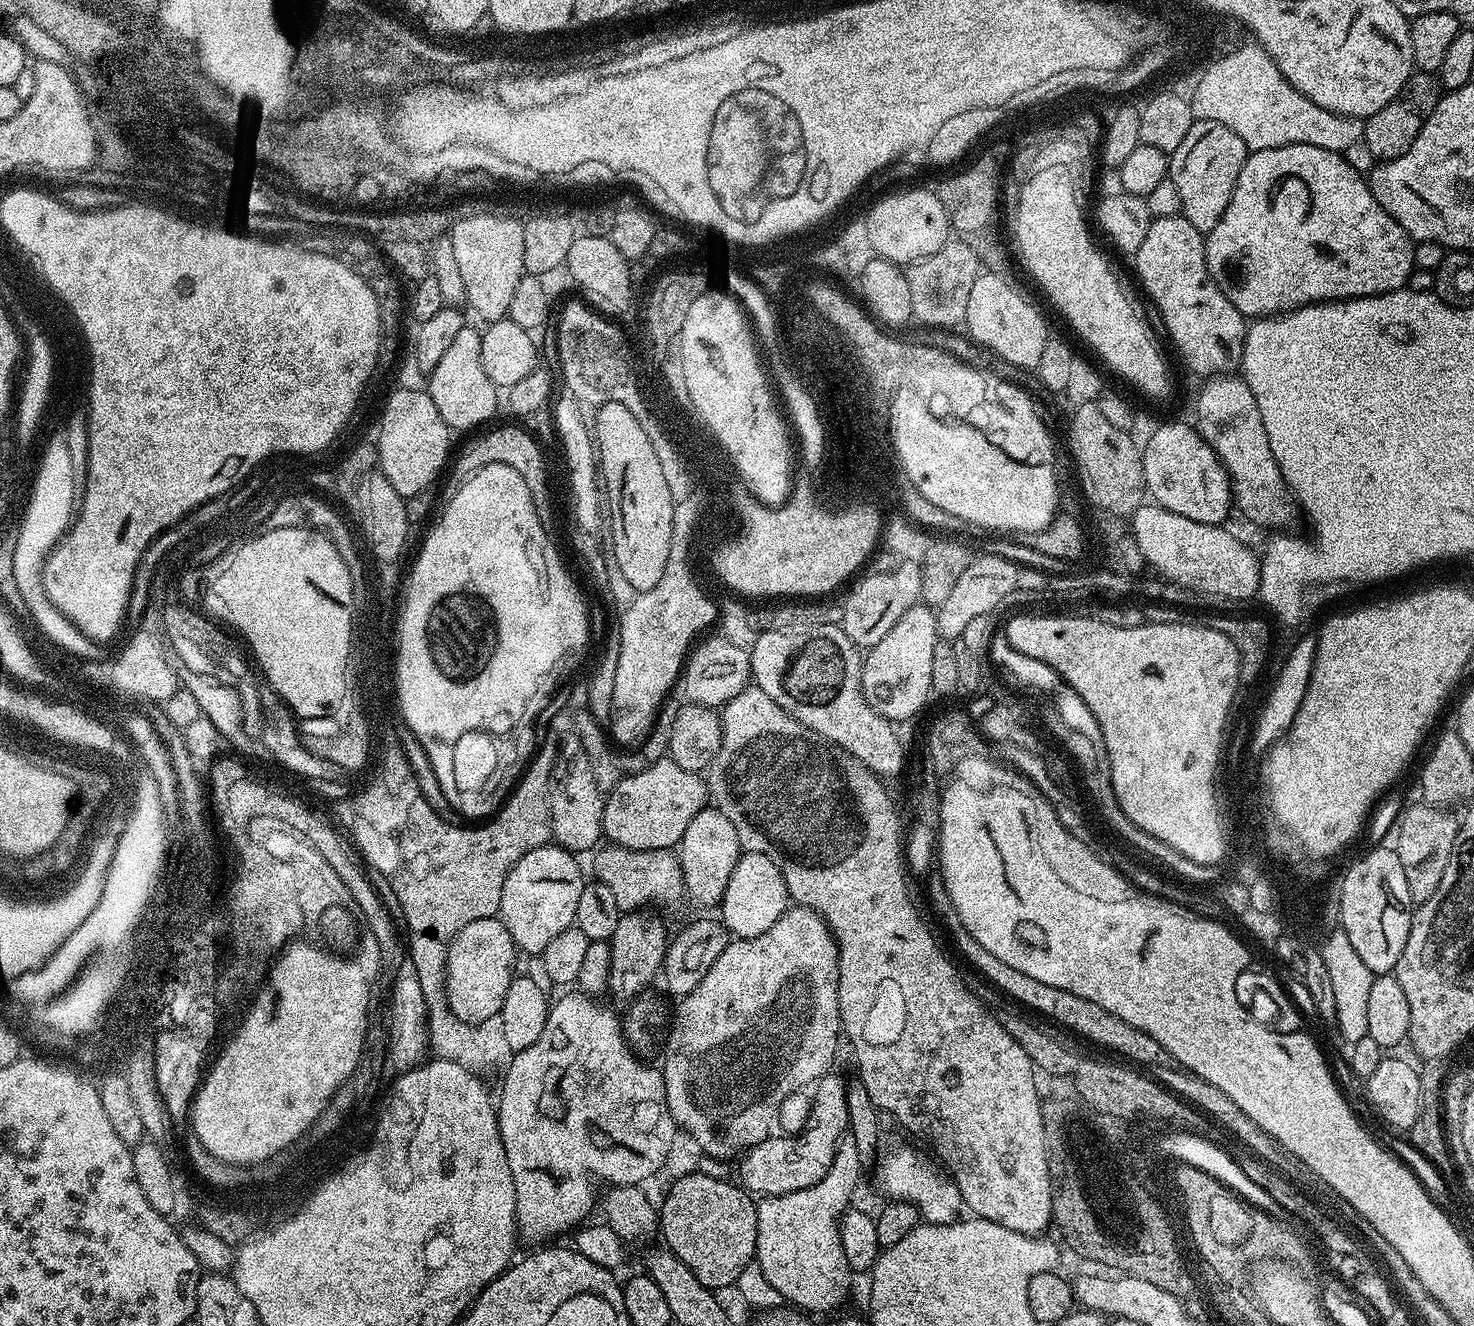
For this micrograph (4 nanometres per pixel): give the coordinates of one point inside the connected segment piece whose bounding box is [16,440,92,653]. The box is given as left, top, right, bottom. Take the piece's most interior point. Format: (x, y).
(48, 522)

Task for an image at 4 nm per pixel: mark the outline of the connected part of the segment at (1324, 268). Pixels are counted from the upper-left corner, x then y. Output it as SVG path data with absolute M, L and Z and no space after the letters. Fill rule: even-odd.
M1286 145L1276 149L1258 149L1249 151L1246 162L1238 174L1234 192L1224 213L1215 226L1206 234L1204 257L1208 260L1208 275L1219 285L1226 298L1245 318L1263 318L1293 312L1307 304L1323 304L1329 300L1357 300L1363 296L1381 296L1387 292L1399 292L1408 283L1408 276L1414 270L1414 241L1411 236L1378 206L1374 194L1368 188L1368 181L1356 173L1356 168L1338 152L1331 152L1319 146Z

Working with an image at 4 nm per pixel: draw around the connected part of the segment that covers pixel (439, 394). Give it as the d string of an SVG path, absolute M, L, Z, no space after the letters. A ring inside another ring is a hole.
M465 326L450 342L446 354L438 358L438 366L434 366L426 391L431 396L434 406L438 406L438 414L448 423L449 429L476 428L484 424L496 412L496 385L486 378L486 366L482 366L481 333L475 332L472 326Z

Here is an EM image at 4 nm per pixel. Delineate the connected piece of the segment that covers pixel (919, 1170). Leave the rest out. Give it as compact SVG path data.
M904 1148L882 1156L877 1159L876 1168L876 1182L880 1189L892 1195L893 1199L915 1205L927 1223L949 1224L955 1221L956 1210L960 1208L959 1192L943 1169Z

